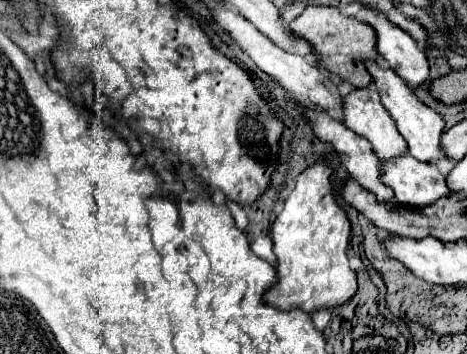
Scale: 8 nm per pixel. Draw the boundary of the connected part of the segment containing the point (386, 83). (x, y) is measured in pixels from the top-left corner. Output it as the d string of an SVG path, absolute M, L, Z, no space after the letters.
M365 59L363 65L367 67L367 71L371 73L373 77L373 83L379 91L379 97L381 97L381 105L385 105L387 113L393 117L399 133L403 135L403 139L407 141L407 147L409 147L409 153L419 159L419 161L425 161L425 163L433 163L433 161L439 161L439 159L445 159L445 155L441 153L441 145L439 145L439 139L443 135L443 119L439 113L435 113L433 109L425 107L417 97L415 93L407 87L407 83L397 75L393 73L393 69L389 69L389 65L385 65L383 61L375 61L375 59Z

